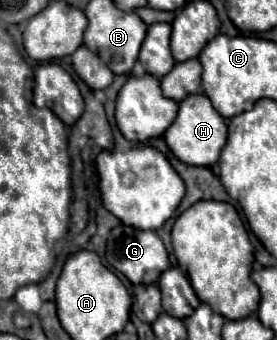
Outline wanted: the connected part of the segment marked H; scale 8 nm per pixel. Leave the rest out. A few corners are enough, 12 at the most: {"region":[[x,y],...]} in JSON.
{"region":[[202,93],[180,101],[164,133],[182,163],[210,167],[226,145],[224,117]]}

